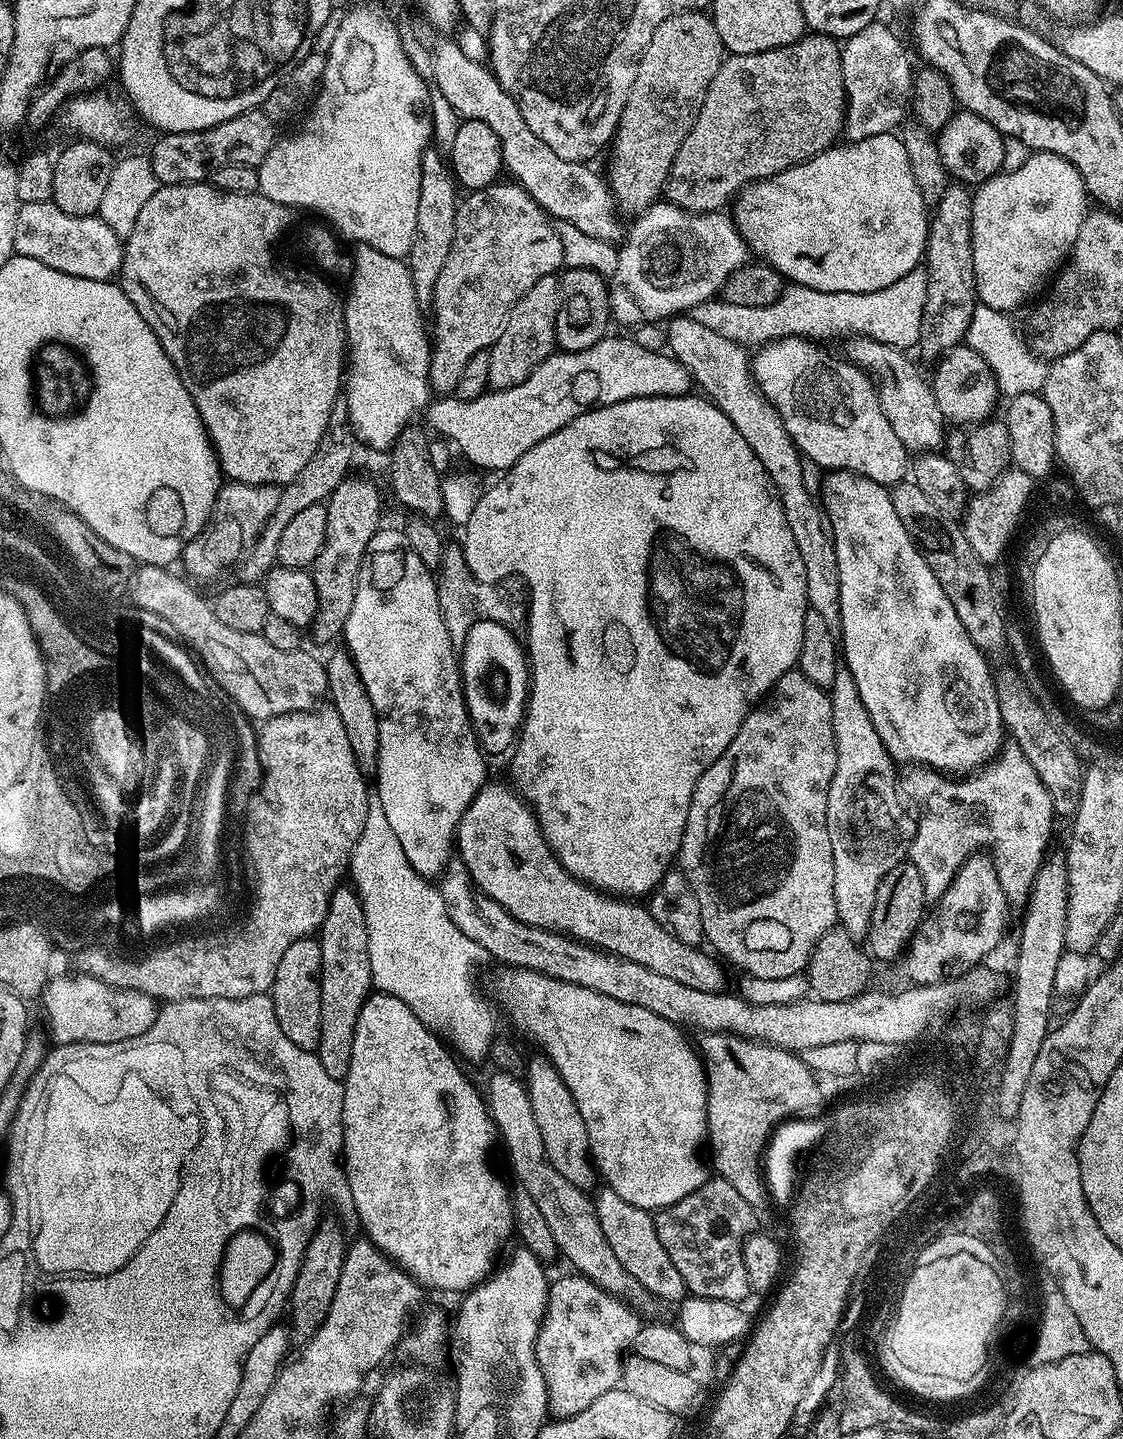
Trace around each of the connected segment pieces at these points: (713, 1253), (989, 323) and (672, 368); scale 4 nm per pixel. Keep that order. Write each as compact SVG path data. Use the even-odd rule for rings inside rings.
M719 1178L705 1179L704 1184L698 1186L698 1190L688 1192L682 1202L674 1202L655 1213L658 1239L666 1254L670 1254L670 1262L674 1262L678 1274L682 1274L684 1287L691 1295L735 1304L749 1299L740 1248L753 1231L752 1216L754 1210L746 1198L742 1198L730 1182Z
M978 306L974 310L974 318L968 327L966 343L973 348L990 366L996 379L996 387L1005 397L1011 398L1018 394L1040 392L1048 377L1048 364L1032 351L1026 343L1023 331L1016 329L1013 317L1007 312L994 312L991 308Z
M609 334L594 346L590 346L590 350L553 351L552 355L547 356L525 380L518 382L518 386L489 390L473 400L440 398L437 404L429 406L428 420L436 434L453 445L456 443L461 454L470 463L500 474L512 468L514 462L518 462L518 458L526 454L526 450L538 446L542 438L550 438L550 434L562 430L562 426L566 426L571 420L586 414L592 408L605 408L623 400L647 396L687 396L693 388L694 381L688 367L677 360L675 355L642 350L642 346L638 346L635 339L623 340L620 336Z

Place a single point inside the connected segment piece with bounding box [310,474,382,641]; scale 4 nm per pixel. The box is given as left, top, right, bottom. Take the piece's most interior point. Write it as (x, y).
(353, 508)

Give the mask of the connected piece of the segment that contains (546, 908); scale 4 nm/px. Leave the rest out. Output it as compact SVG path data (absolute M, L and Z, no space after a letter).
M488 782L481 786L478 794L466 806L460 824L456 827L454 844L458 849L459 863L466 866L472 883L479 891L494 898L494 902L498 902L498 906L502 906L502 910L509 912L518 922L526 922L535 928L545 928L547 932L558 932L562 936L580 941L581 944L590 944L601 952L610 952L613 956L638 962L638 966L646 966L646 970L655 970L666 978L674 978L674 982L682 982L682 986L690 986L690 990L725 991L724 972L716 965L713 955L707 951L699 952L701 949L691 944L678 942L672 932L653 918L643 903L599 891L569 874L560 865L560 859L550 850L540 829L540 822L536 819L536 813L505 784Z

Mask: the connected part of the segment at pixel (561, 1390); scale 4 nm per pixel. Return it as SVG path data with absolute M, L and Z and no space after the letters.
M571 1275L549 1283L548 1301L536 1339L536 1360L546 1380L548 1411L556 1418L578 1414L598 1394L617 1388L622 1361L642 1323L639 1311L584 1276Z

